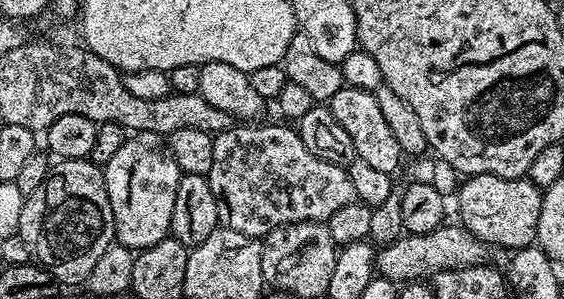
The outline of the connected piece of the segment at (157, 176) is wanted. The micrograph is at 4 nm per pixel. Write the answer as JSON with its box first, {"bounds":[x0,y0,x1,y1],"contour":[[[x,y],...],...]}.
{"bounds":[103,132,182,252],"contour":[[[151,132],[130,133],[123,148],[111,156],[103,169],[111,212],[115,216],[116,241],[129,250],[140,252],[170,237],[175,188],[179,188],[182,172],[171,156],[166,139]]]}

